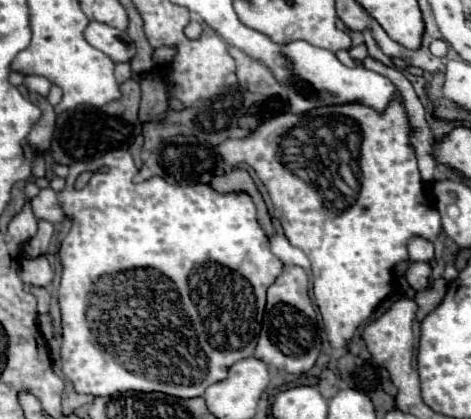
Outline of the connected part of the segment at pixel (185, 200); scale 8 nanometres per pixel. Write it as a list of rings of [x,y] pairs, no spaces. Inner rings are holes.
[[[110,151],[104,157],[90,163],[70,165],[70,175],[66,177],[66,189],[58,193],[60,207],[72,219],[72,229],[62,241],[60,259],[62,259],[62,283],[58,289],[58,303],[62,311],[62,371],[74,383],[78,393],[90,395],[114,395],[118,391],[160,391],[172,397],[190,399],[204,395],[206,387],[226,379],[228,369],[250,355],[254,355],[254,347],[262,327],[262,315],[266,297],[266,287],[280,275],[282,261],[272,255],[268,237],[258,225],[256,207],[246,193],[216,193],[210,185],[170,185],[162,177],[152,177],[142,183],[132,183],[136,175],[136,165],[128,151]],[[108,167],[106,173],[98,173],[98,169]],[[84,171],[96,171],[90,183],[84,189],[76,189],[74,181]]]

